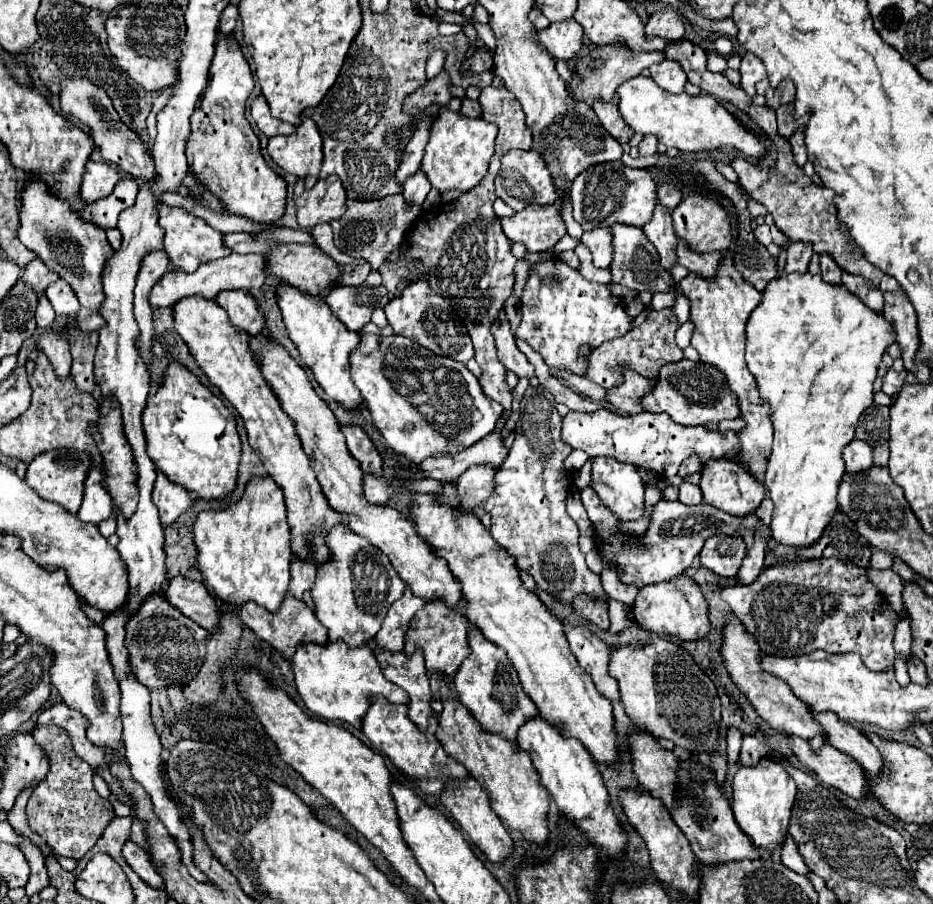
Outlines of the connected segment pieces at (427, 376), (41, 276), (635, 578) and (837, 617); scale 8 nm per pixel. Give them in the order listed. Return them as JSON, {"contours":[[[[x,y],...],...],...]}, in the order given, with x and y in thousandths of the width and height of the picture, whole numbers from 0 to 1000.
{"contours":[[[[387,371],[387,382],[374,395],[376,419],[387,433],[400,468],[415,492],[441,510],[466,501],[490,501],[524,481],[537,461],[533,444],[520,444],[513,421],[492,399],[460,390],[430,371]]],[[[35,287],[35,289],[31,289],[31,291],[25,295],[23,309],[25,309],[27,313],[31,313],[42,326],[46,326],[48,315],[61,311],[63,306],[61,306],[61,302],[53,300],[53,298],[46,293],[44,287]]],[[[629,539],[623,543],[623,554],[631,567],[631,574],[636,579],[638,585],[638,603],[642,614],[646,616],[648,623],[657,625],[661,629],[661,638],[666,645],[670,647],[683,647],[685,652],[698,645],[706,645],[706,643],[717,643],[726,636],[730,636],[734,629],[741,627],[743,618],[749,614],[753,601],[768,592],[768,590],[777,590],[777,592],[790,592],[790,581],[796,581],[801,585],[807,587],[807,581],[811,581],[811,570],[803,570],[803,572],[786,572],[781,567],[768,565],[766,561],[758,559],[758,556],[749,556],[749,559],[732,559],[728,554],[713,554],[708,552],[700,565],[698,565],[698,576],[696,583],[689,592],[672,592],[663,585],[663,572],[644,556],[644,552],[640,550],[640,545]]],[[[878,617],[869,618],[869,621],[856,621],[856,623],[837,623],[837,625],[831,625],[831,627],[824,627],[824,629],[818,629],[816,636],[803,645],[803,647],[786,647],[786,649],[775,649],[773,652],[773,660],[781,667],[786,665],[786,669],[781,667],[781,671],[786,674],[786,678],[794,685],[794,689],[801,694],[801,698],[811,707],[811,711],[816,713],[816,720],[820,725],[833,725],[833,727],[856,727],[856,725],[863,725],[863,722],[869,722],[874,718],[882,718],[884,722],[921,722],[927,738],[931,738],[934,742],[944,742],[944,740],[953,740],[957,738],[957,729],[959,729],[959,718],[957,718],[957,700],[959,700],[959,687],[961,687],[961,680],[959,676],[955,674],[955,669],[951,665],[946,665],[946,658],[942,656],[942,652],[929,640],[929,632],[925,627],[919,627],[919,625],[904,625],[897,617]]]]}

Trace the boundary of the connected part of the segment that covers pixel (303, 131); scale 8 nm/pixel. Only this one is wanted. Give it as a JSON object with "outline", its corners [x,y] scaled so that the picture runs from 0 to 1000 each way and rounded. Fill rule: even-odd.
{"outline":[[[325,129],[314,149],[290,152],[286,167],[301,187],[325,198],[329,207],[340,202],[346,178],[346,156],[333,129]]]}

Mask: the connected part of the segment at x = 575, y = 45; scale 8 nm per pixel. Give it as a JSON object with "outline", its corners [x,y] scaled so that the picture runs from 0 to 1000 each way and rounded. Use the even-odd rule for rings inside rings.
{"outline":[[[614,21],[606,23],[606,28],[588,28],[580,34],[580,50],[584,50],[595,65],[614,67],[621,63],[625,50],[625,32]]]}

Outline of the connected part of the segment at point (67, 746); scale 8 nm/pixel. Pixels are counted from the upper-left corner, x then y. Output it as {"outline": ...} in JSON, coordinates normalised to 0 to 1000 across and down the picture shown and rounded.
{"outline":[[[40,802],[35,809],[40,824],[48,829],[55,842],[53,860],[33,877],[29,888],[29,906],[38,921],[42,921],[50,935],[74,950],[87,950],[108,926],[113,915],[123,904],[119,888],[108,884],[100,873],[100,851],[80,835],[78,822],[70,806],[61,802]]]}

